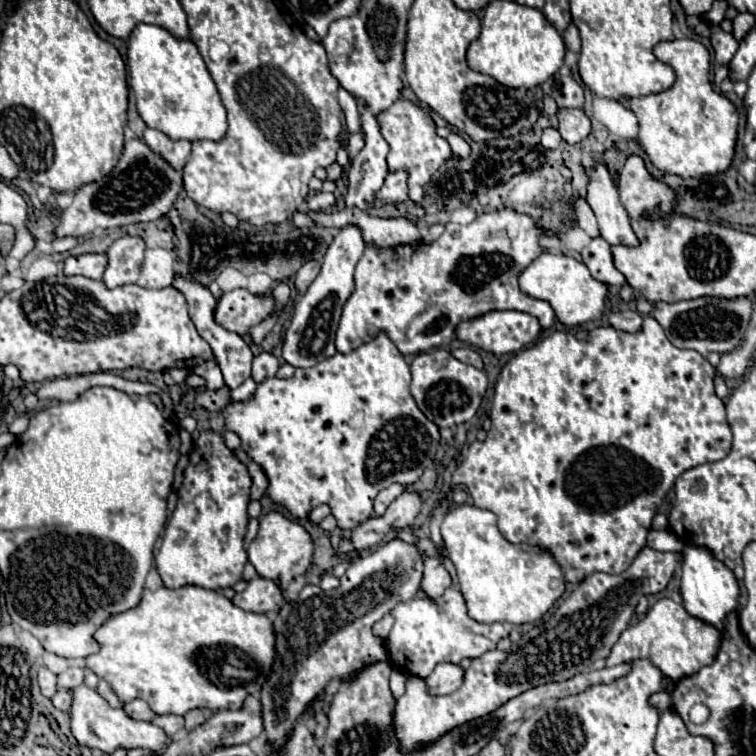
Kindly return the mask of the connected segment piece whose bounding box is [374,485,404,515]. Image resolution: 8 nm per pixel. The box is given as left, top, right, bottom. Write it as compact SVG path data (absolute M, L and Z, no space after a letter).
M390 485L390 487L382 489L382 491L376 495L376 499L374 499L374 513L376 513L376 515L382 515L382 513L386 511L386 507L388 507L398 495L402 495L402 493L404 493L404 487L402 487L402 485Z

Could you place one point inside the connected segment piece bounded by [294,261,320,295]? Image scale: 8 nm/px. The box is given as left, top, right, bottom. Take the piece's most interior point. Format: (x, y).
(307, 274)

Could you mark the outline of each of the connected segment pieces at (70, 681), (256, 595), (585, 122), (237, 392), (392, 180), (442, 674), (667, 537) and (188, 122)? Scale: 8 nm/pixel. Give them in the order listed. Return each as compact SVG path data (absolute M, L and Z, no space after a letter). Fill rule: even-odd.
M70 667L62 675L58 675L58 685L64 689L74 689L84 683L84 669L80 667Z
M254 577L242 593L236 593L232 603L244 611L252 613L266 613L266 611L280 611L282 593L278 583L266 581L262 577Z
M558 109L558 131L570 145L580 143L590 133L590 119L582 109Z
M246 379L240 387L236 387L232 391L232 399L234 401L246 401L246 399L250 399L252 393L254 393L254 381L252 379Z
M406 171L390 173L382 185L380 191L374 193L372 207L384 207L390 203L402 203L408 199L408 187L406 187Z
M440 663L426 679L426 691L430 695L450 695L462 685L462 667L452 663Z
M650 531L648 535L648 547L654 551L676 551L680 553L684 543L670 531Z
M138 23L130 37L126 39L128 43L128 67L130 67L130 87L136 93L136 107L140 117L148 127L160 129L162 133L170 135L172 139L222 139L226 135L226 109L222 107L218 89L212 81L212 75L208 73L202 55L198 53L198 47L190 39L178 39L170 31L166 31L160 25L148 25L148 23ZM166 99L174 101L174 109L166 107Z

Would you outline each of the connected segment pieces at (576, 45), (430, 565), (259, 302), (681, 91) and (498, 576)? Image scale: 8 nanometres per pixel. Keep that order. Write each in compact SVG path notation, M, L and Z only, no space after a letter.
M570 25L564 31L564 43L566 43L566 49L568 51L572 51L572 53L578 53L580 51L580 35L578 35L578 29L574 25Z
M426 559L424 561L424 575L420 589L426 593L426 597L436 599L440 597L448 587L452 585L450 573L444 569L440 559Z
M236 289L222 295L214 311L214 319L218 319L218 323L224 325L226 329L244 335L246 331L250 331L250 327L266 319L272 313L272 309L274 309L272 295L256 297L246 289Z
M672 39L660 41L652 49L652 53L658 61L674 69L676 81L666 91L624 99L630 111L638 117L638 145L648 155L654 167L670 175L698 177L714 175L714 171L726 171L734 157L738 111L724 95L716 93L710 85L708 49L694 39Z
M474 505L452 507L442 521L442 541L458 573L468 615L478 623L538 621L564 593L566 583L550 553L532 545L512 545L496 527L496 515Z

